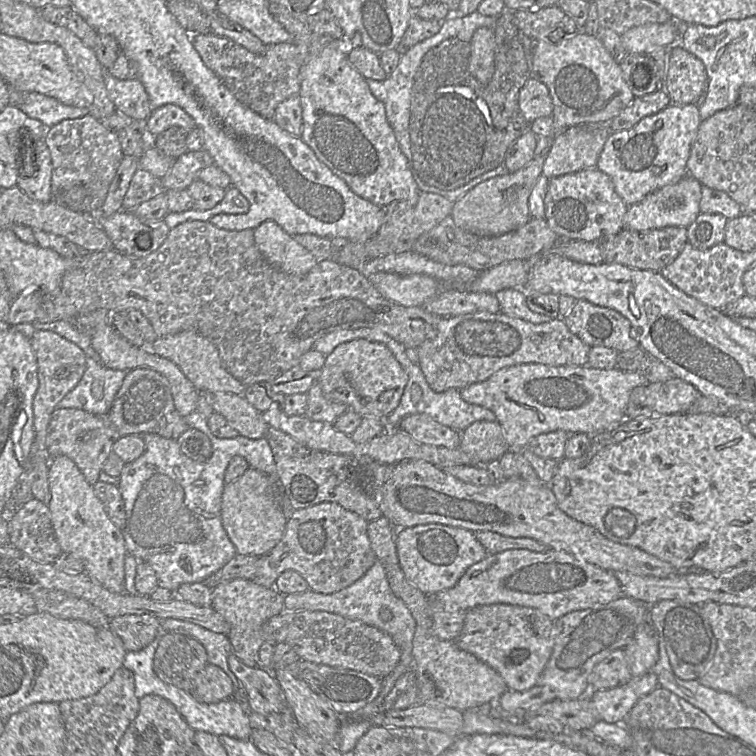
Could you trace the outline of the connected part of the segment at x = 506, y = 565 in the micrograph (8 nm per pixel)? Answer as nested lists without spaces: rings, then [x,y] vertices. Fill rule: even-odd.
[[[511,549],[494,555],[487,555],[480,562],[470,566],[457,584],[431,597],[448,612],[468,611],[476,606],[509,604],[536,608],[553,620],[575,611],[609,603],[623,595],[614,573],[563,552],[548,549],[544,553],[526,549]]]

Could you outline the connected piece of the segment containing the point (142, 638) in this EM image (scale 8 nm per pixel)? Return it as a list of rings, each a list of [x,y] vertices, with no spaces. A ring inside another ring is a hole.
[[[128,614],[111,619],[109,628],[122,640],[127,652],[134,652],[158,636],[160,620],[148,614]]]

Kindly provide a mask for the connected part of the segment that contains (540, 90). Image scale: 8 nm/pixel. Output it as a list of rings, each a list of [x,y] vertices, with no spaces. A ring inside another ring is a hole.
[[[529,78],[520,90],[519,107],[529,123],[551,116],[553,101],[548,87],[534,78]]]

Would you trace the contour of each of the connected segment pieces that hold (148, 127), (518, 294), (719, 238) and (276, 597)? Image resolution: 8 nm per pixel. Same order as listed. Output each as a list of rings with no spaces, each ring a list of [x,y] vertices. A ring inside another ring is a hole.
[[[166,104],[152,110],[143,123],[143,129],[150,139],[170,127],[179,127],[189,132],[196,126],[192,117],[175,104]]]
[[[505,289],[494,295],[499,302],[499,313],[517,317],[533,324],[541,324],[553,319],[531,311],[527,306],[527,294],[522,289]]]
[[[700,213],[687,227],[687,242],[698,250],[722,243],[727,221],[722,214]]]
[[[232,579],[217,585],[211,592],[210,607],[224,617],[230,626],[227,637],[232,653],[245,665],[258,667],[258,652],[264,642],[262,625],[271,617],[282,613],[284,595],[273,587],[264,587],[248,579]]]

